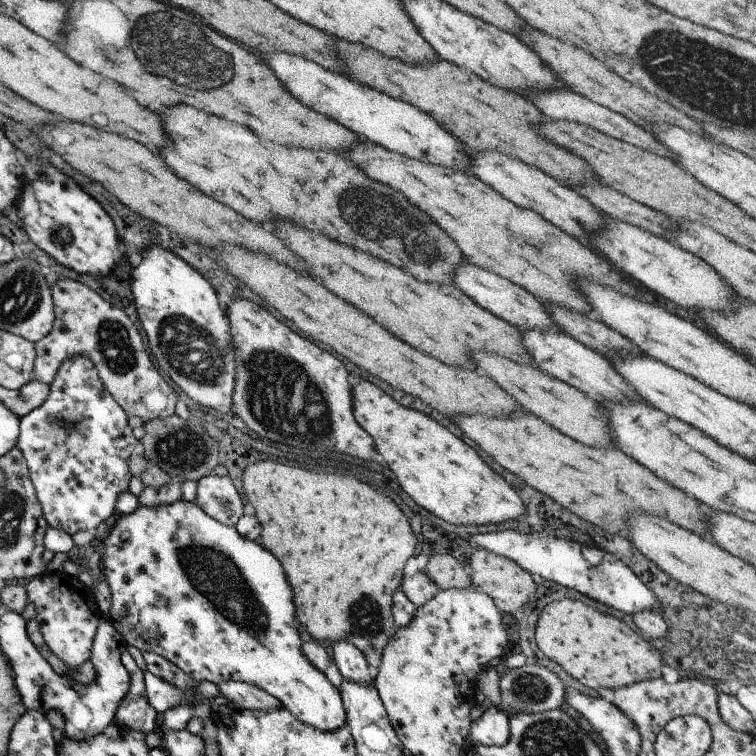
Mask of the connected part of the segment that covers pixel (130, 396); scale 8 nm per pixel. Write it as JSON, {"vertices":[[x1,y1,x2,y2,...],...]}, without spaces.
{"vertices":[[61,277,50,287,54,321,51,330,34,342,36,352,33,380,49,386,64,358,87,355,95,365,99,380,126,416,138,416,142,422,174,414,175,392,149,360,137,328,123,311,103,300,85,284]]}

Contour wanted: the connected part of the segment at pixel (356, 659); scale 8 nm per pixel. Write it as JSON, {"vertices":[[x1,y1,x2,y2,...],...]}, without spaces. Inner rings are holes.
{"vertices":[[347,639,332,642,327,647,339,674,348,681,371,683,373,671,358,648]]}

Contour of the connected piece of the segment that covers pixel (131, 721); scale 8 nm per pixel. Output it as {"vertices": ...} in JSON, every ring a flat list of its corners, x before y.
{"vertices":[[125,648,120,650,120,661,127,671,129,688,113,713,113,722,147,734,154,731,153,722,157,711,150,705,144,693,142,671]]}

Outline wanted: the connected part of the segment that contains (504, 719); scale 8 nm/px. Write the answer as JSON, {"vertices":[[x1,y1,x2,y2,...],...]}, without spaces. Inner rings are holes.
{"vertices":[[491,705,479,718,471,720,468,742,500,747,508,741,509,735,508,716,503,710]]}

